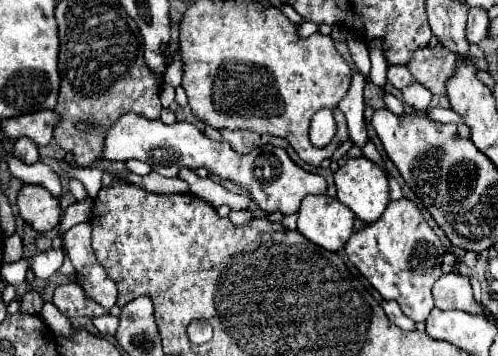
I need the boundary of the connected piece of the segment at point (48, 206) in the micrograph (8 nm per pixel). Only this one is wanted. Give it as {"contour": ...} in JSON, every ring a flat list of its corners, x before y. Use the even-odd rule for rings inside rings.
{"contour":[[24,185,16,201,20,217,38,233,52,231,60,221,60,203,44,187]]}

